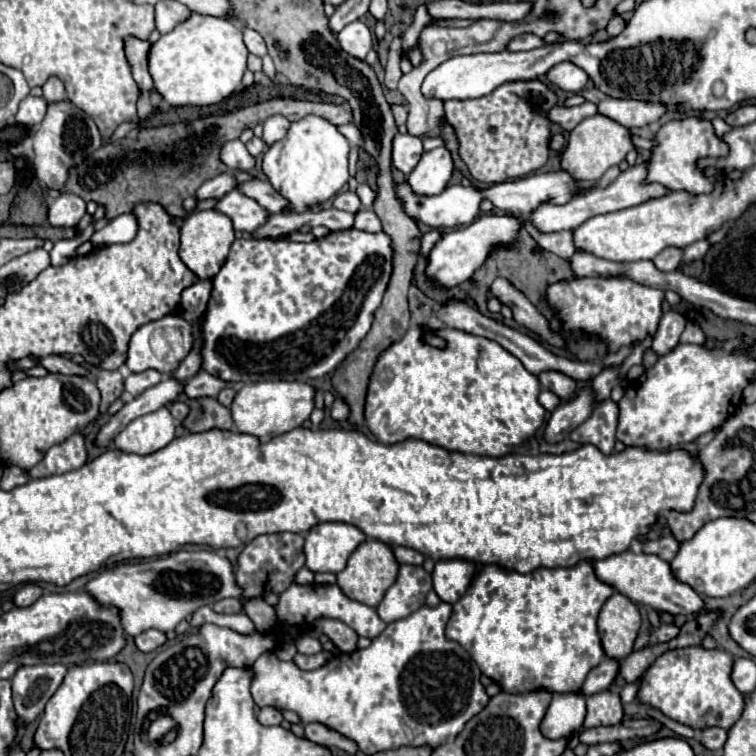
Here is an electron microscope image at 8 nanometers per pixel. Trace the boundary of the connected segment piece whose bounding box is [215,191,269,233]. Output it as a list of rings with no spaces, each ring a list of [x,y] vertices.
[[[239,191],[225,193],[217,203],[215,209],[223,215],[227,215],[233,221],[233,227],[237,231],[247,231],[253,233],[259,225],[263,225],[269,217],[269,213],[253,199],[245,197]]]

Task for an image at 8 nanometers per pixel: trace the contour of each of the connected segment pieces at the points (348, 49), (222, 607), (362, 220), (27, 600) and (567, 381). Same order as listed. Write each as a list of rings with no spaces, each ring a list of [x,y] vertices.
[[[353,21],[337,33],[337,43],[347,55],[363,61],[373,45],[373,35],[363,21]]]
[[[229,597],[229,599],[217,601],[213,609],[215,609],[215,613],[241,613],[241,611],[243,611],[243,605],[241,605],[239,599]]]
[[[359,209],[355,213],[355,225],[353,227],[359,231],[377,233],[377,231],[381,231],[381,221],[377,219],[377,215],[371,209]]]
[[[27,583],[15,593],[15,605],[17,607],[27,607],[33,605],[39,597],[43,595],[43,589],[37,583]]]
[[[543,371],[537,377],[539,377],[543,389],[553,391],[563,401],[571,399],[577,393],[577,383],[571,377],[567,377],[565,373],[561,373],[561,371]]]

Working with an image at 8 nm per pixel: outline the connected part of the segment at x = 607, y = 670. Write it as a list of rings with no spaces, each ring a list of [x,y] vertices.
[[[603,657],[601,665],[597,665],[587,675],[587,679],[585,679],[583,687],[581,687],[581,693],[583,695],[593,695],[593,693],[611,689],[611,685],[615,683],[617,675],[619,675],[619,661],[613,659],[613,657]]]

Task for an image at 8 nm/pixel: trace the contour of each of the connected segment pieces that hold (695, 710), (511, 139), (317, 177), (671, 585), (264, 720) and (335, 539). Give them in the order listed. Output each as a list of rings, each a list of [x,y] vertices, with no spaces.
[[[697,645],[673,649],[657,657],[657,661],[645,671],[637,699],[657,707],[663,715],[693,729],[705,729],[713,725],[729,729],[741,717],[745,707],[743,693],[739,693],[731,681],[731,669],[733,657],[719,647],[705,649]]]
[[[535,79],[503,83],[493,93],[477,99],[446,101],[444,112],[447,123],[457,135],[459,157],[467,165],[471,177],[479,183],[495,185],[519,179],[545,165],[551,139],[551,121],[547,111],[555,105],[555,91],[551,91],[541,79]]]
[[[307,115],[301,121],[291,123],[287,137],[267,149],[261,165],[273,189],[291,203],[283,213],[305,213],[335,197],[349,181],[349,149],[349,141],[337,131],[337,127],[321,117]]]
[[[625,551],[619,555],[611,555],[607,559],[591,561],[591,565],[595,565],[595,575],[599,577],[599,581],[607,581],[607,585],[611,585],[619,593],[625,593],[637,605],[647,605],[657,611],[665,611],[673,615],[691,615],[703,609],[701,597],[689,585],[677,581],[673,577],[669,563],[659,559],[657,555],[647,555],[647,553],[635,555]]]
[[[263,707],[259,711],[259,723],[261,725],[281,725],[283,721],[283,713],[275,707]]]
[[[319,523],[305,535],[303,553],[313,573],[339,573],[349,555],[365,541],[365,533],[349,523]]]

